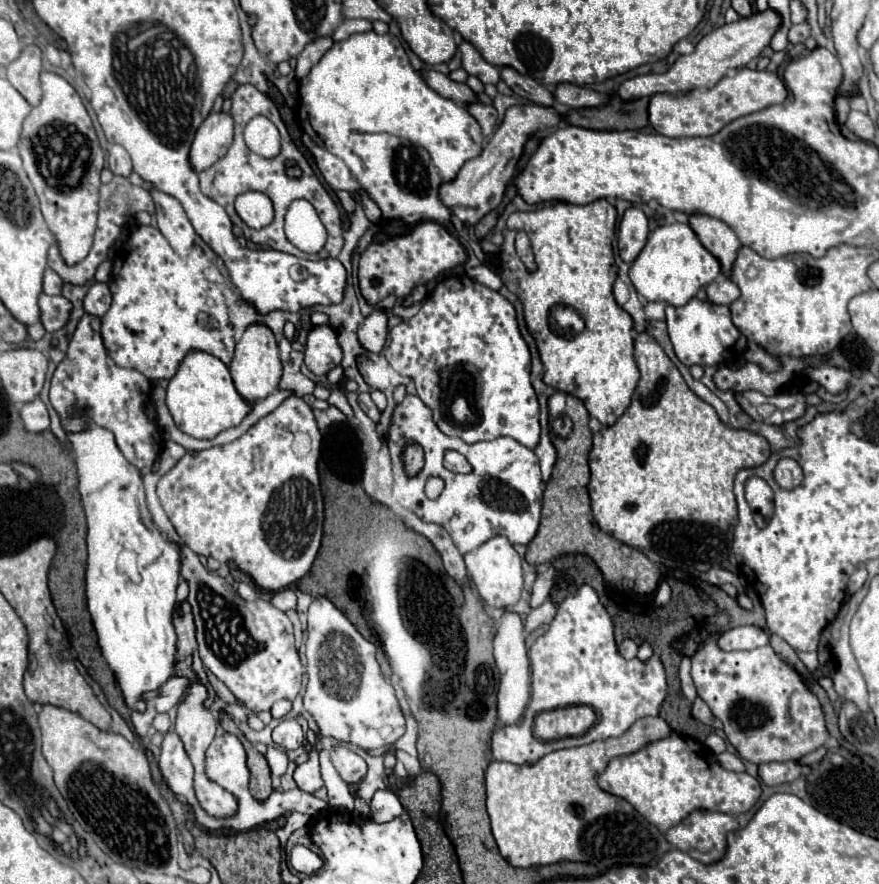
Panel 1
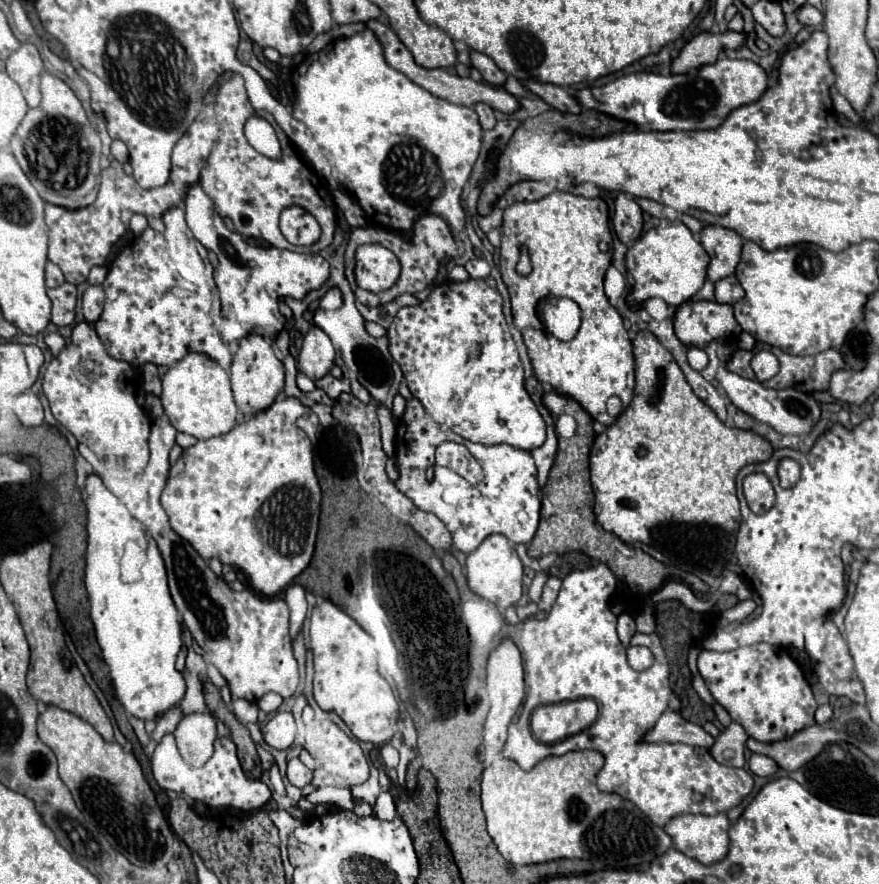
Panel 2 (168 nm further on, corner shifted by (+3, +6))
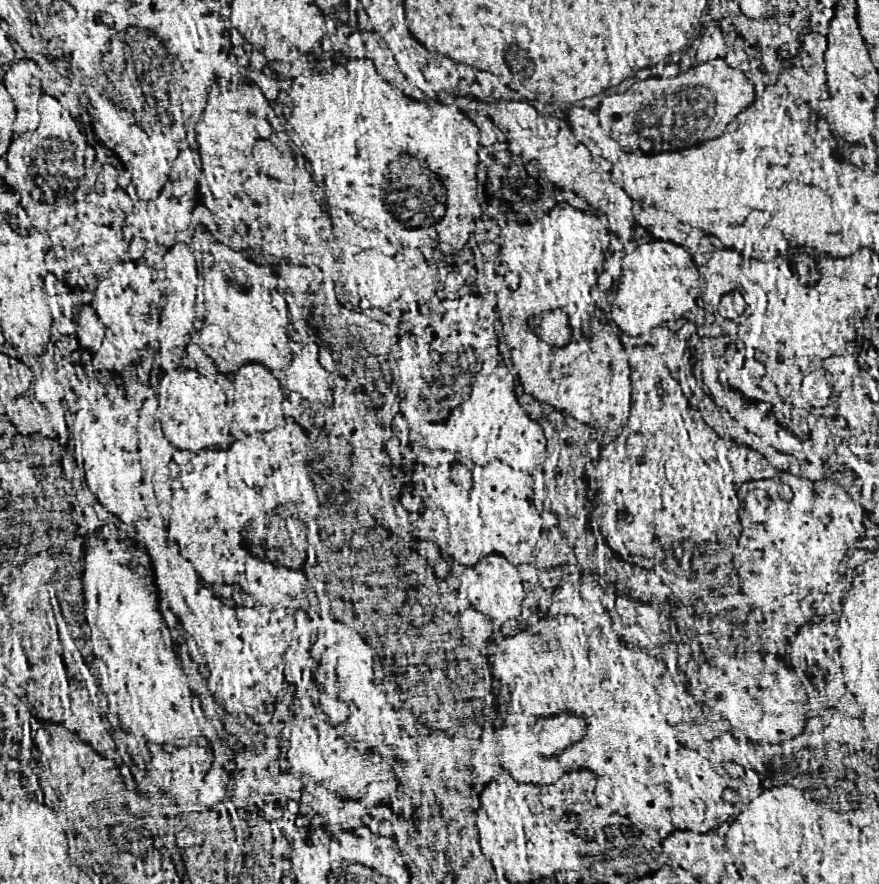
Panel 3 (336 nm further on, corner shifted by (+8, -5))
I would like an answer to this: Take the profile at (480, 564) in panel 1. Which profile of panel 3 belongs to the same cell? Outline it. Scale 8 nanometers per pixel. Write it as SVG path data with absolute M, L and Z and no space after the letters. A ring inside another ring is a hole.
M493 553L493 555L487 555L485 559L481 559L477 565L463 569L463 573L459 575L457 597L461 599L463 605L485 615L495 627L501 627L503 623L517 619L517 615L521 611L523 579L513 563L509 563L505 557Z

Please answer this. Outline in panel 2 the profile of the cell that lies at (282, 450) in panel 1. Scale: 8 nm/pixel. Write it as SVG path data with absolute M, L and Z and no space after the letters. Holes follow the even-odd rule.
M283 389L272 406L234 426L228 434L200 440L186 448L170 466L168 482L160 496L174 532L188 540L204 558L216 556L222 564L242 568L256 593L272 597L284 591L308 566L314 552L320 514L320 486L314 469L318 427L316 414L298 398L286 396Z

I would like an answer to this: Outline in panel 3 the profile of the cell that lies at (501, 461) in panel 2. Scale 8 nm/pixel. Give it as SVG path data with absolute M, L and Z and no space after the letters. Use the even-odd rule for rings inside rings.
M407 451L405 459L411 459L413 463L411 475L415 477L411 477L411 485L415 485L415 489L411 493L415 497L417 513L433 531L437 547L449 561L471 567L489 553L501 553L513 565L529 561L541 531L541 515L533 505L533 481L527 473L513 471L501 463L477 467L449 451ZM451 463L461 463L471 471L475 485L469 495L457 491L443 477L441 465Z

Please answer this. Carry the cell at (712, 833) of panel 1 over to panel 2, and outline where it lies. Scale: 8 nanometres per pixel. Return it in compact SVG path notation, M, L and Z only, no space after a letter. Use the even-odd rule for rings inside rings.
M680 814L668 822L668 836L680 852L708 866L726 856L728 826L726 814Z

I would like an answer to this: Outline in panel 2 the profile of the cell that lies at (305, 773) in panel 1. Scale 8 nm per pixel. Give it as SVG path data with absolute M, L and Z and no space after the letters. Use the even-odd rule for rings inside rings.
M292 758L290 762L288 762L288 780L294 784L294 786L298 786L298 788L304 788L306 784L310 784L310 780L312 780L312 770L310 768L306 768L302 762L300 762L300 758Z

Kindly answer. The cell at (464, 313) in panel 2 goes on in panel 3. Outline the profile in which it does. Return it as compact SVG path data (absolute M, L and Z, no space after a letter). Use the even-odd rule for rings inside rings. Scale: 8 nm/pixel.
M465 293L457 299L443 299L435 311L425 315L409 315L395 327L397 349L393 353L395 375L399 383L401 413L411 429L419 435L427 449L443 449L459 457L487 465L499 461L513 471L533 471L545 459L545 437L537 423L533 423L517 405L513 397L515 379L501 363L495 349L495 313L479 295Z

